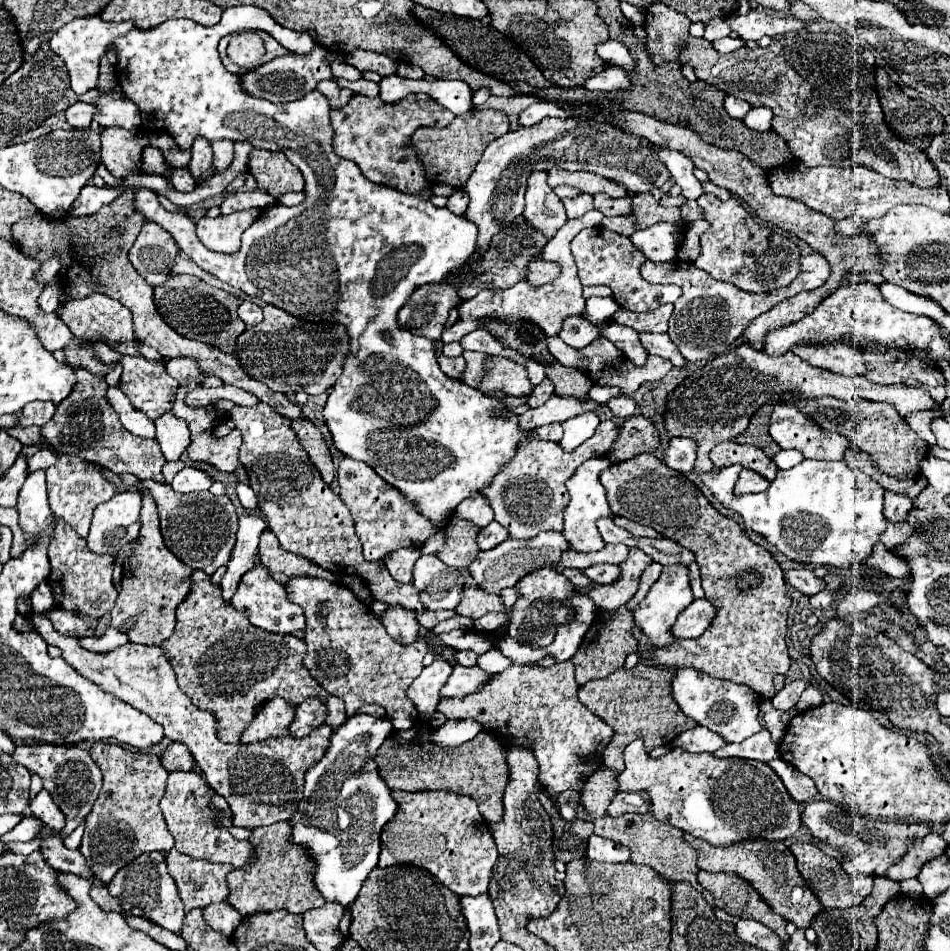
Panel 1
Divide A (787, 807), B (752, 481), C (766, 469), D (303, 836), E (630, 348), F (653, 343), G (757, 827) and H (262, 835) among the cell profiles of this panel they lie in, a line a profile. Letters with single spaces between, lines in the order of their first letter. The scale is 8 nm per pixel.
A G
B
C
D
E
F
H

